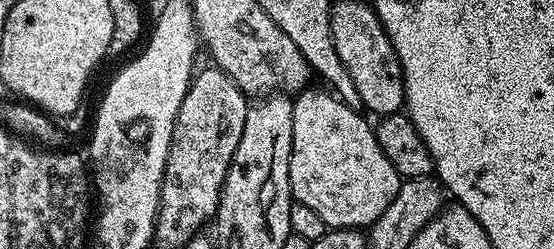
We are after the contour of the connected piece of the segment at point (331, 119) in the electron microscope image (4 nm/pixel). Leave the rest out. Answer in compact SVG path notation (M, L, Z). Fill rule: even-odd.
M315 86L307 87L293 97L292 146L290 147L290 194L323 219L330 230L366 230L388 210L396 198L403 177L388 162L372 124L357 108L349 108L333 91L321 92Z

